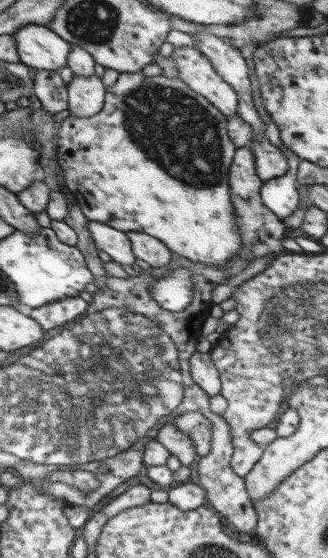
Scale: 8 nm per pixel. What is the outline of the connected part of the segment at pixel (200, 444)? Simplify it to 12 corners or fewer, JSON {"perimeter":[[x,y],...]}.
{"perimeter":[[197,411],[173,424],[193,439],[203,458],[211,450],[212,424]]}

